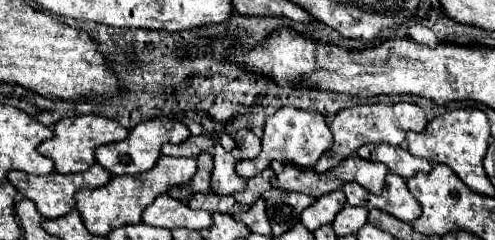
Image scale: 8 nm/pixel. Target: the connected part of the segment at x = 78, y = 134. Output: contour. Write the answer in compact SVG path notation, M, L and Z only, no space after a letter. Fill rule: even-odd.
M80 115L80 117L60 119L54 127L54 137L40 143L38 151L42 155L54 159L54 169L58 173L82 173L94 165L94 161L96 161L94 151L100 145L116 143L126 137L128 137L128 131L114 119L106 119L106 117L98 117L98 115Z

